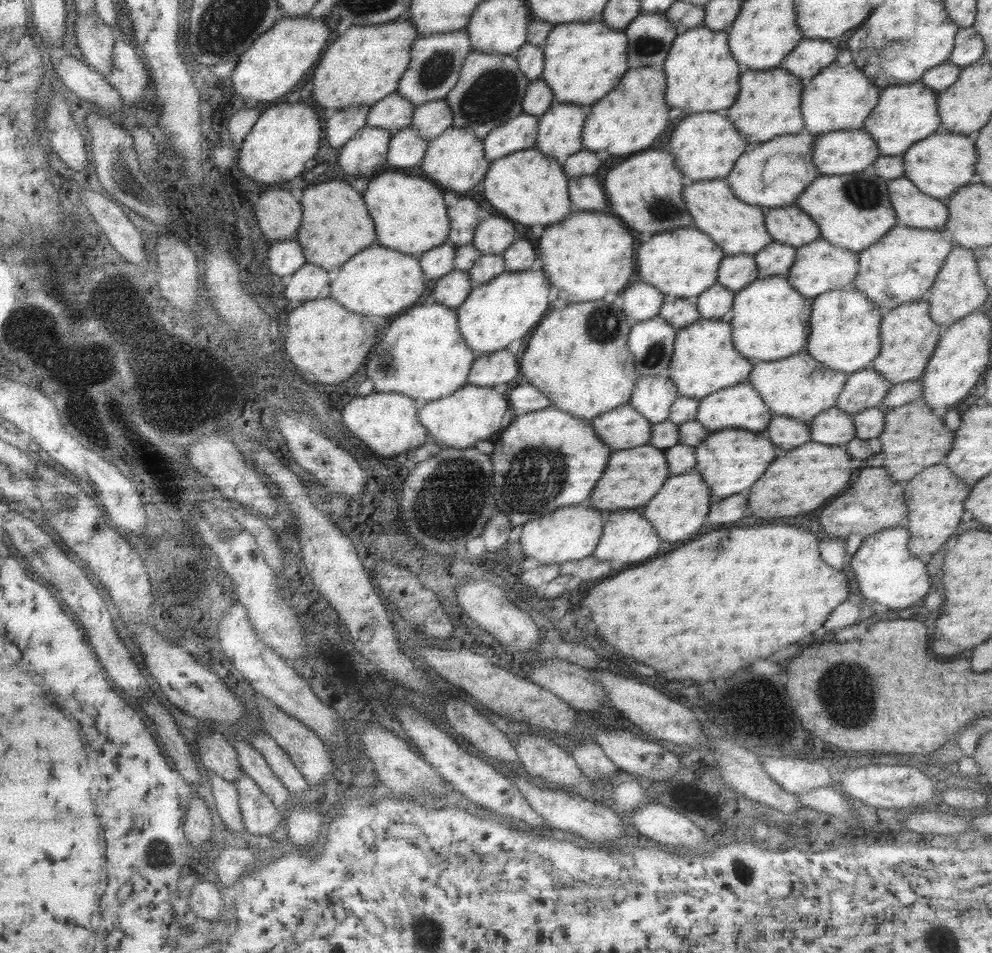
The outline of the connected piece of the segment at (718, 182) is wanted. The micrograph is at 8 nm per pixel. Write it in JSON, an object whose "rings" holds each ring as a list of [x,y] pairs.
{"rings":[[[725,179],[687,181],[683,188],[684,202],[693,218],[693,227],[704,231],[722,248],[726,256],[755,255],[774,240],[765,225],[766,208],[742,202]]]}

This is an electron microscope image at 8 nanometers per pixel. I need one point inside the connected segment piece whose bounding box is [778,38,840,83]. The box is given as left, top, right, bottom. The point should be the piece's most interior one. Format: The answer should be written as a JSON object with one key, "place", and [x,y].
{"place":[810,56]}

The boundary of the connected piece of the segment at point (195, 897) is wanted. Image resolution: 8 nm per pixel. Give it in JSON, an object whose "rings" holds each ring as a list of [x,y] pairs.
{"rings":[[[196,881],[189,892],[192,900],[188,900],[188,906],[194,912],[194,916],[204,920],[220,918],[223,898],[218,884],[212,881]]]}

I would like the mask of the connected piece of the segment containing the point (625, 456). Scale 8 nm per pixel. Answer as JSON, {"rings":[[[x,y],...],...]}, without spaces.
{"rings":[[[650,444],[636,448],[613,451],[606,470],[596,484],[590,506],[596,510],[632,511],[644,508],[645,504],[655,496],[671,474],[668,472],[665,449],[659,449]]]}

